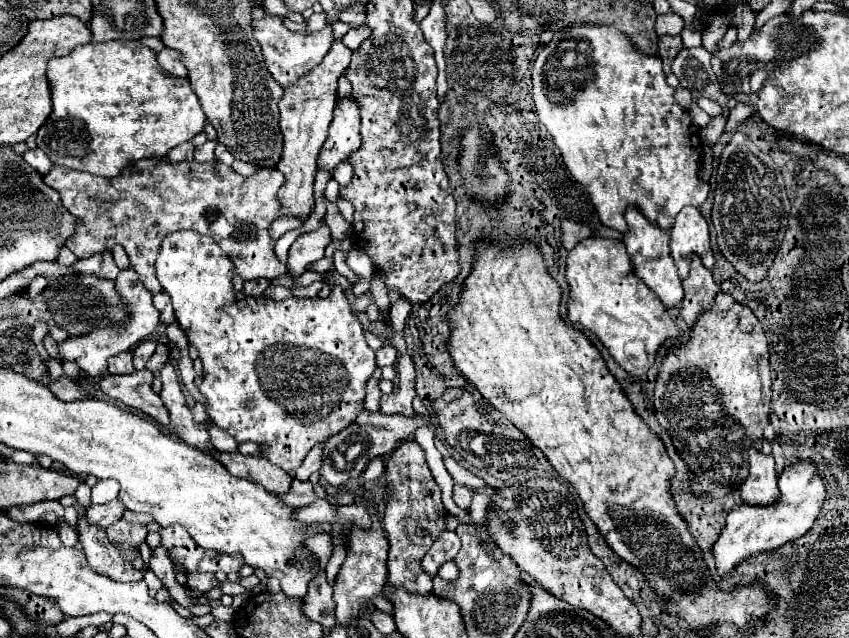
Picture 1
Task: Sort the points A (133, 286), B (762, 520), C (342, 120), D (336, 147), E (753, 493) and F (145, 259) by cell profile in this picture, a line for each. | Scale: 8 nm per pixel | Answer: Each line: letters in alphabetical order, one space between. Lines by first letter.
A
B
C D
E
F

